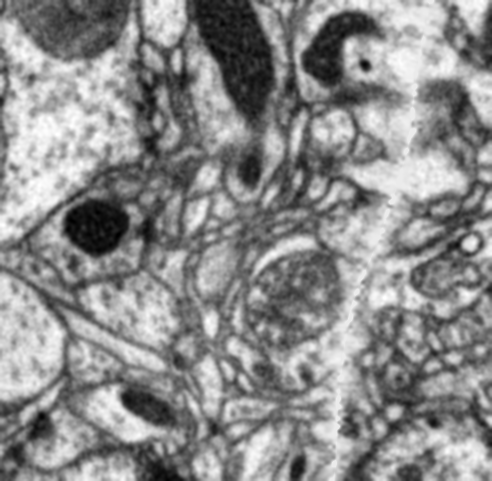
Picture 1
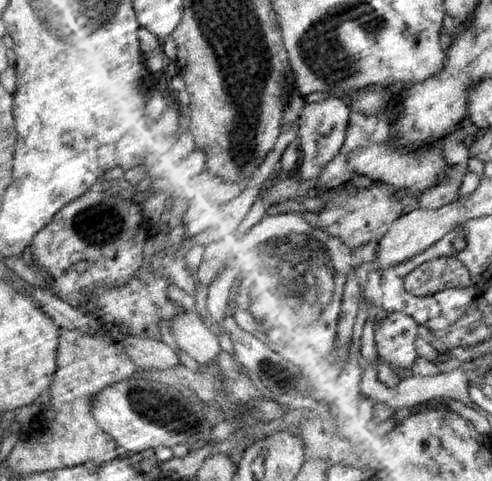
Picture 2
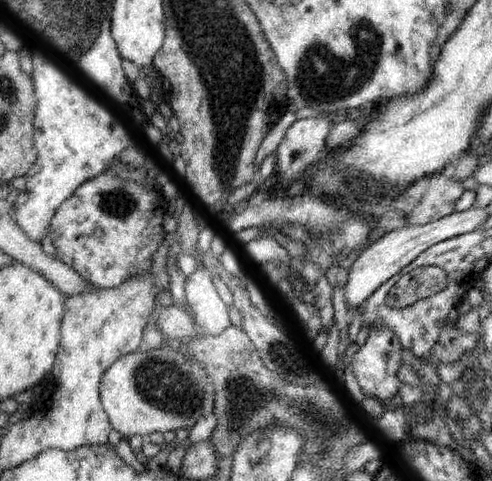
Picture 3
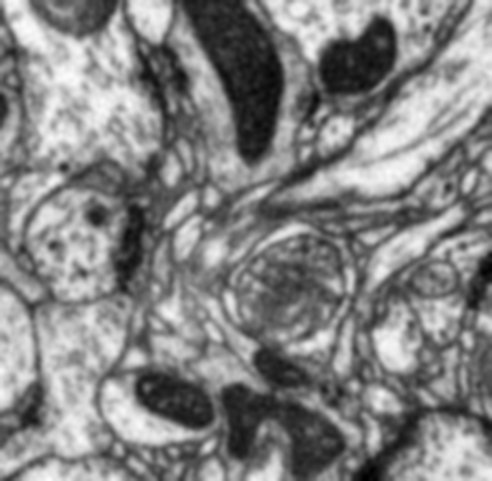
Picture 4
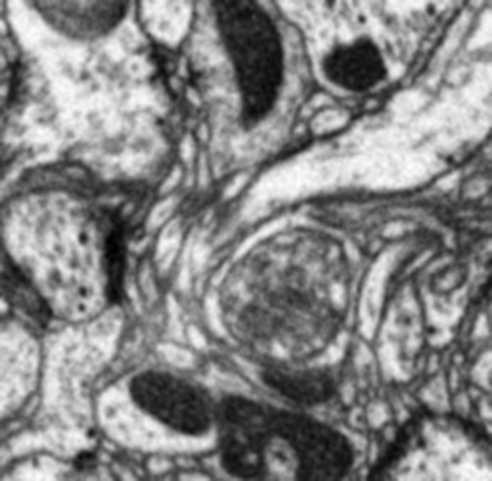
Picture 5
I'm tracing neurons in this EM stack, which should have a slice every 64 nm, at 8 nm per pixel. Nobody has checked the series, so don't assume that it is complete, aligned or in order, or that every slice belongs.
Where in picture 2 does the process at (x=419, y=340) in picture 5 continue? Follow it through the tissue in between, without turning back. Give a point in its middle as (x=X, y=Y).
(x=396, y=338)

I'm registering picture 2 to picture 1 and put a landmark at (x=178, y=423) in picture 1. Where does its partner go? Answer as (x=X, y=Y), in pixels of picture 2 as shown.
(x=185, y=425)

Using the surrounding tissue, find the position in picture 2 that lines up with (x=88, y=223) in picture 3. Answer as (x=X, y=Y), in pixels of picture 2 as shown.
(x=65, y=248)

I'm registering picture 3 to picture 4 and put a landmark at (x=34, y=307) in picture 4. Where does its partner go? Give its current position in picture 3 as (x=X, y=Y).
(x=59, y=294)

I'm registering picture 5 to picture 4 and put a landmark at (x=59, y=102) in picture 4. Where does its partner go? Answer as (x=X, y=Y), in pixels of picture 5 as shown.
(x=44, y=107)

